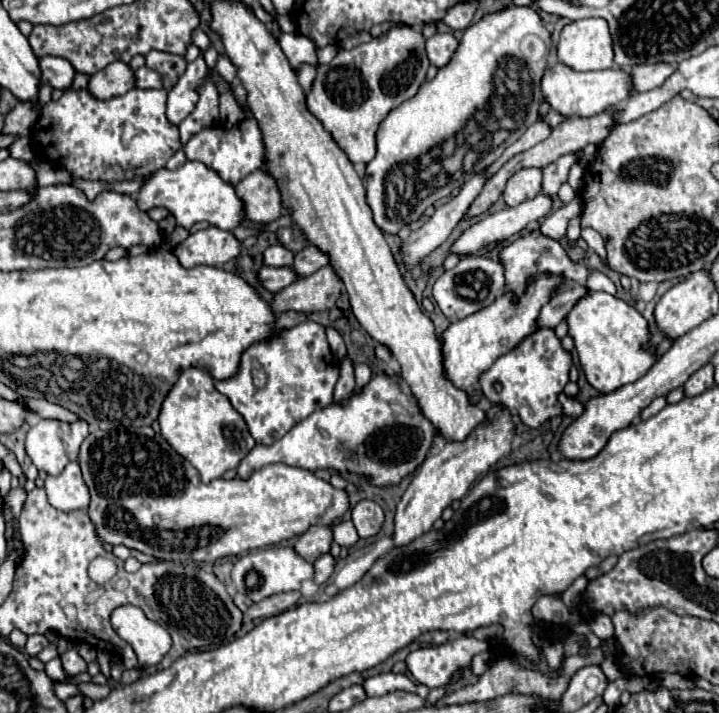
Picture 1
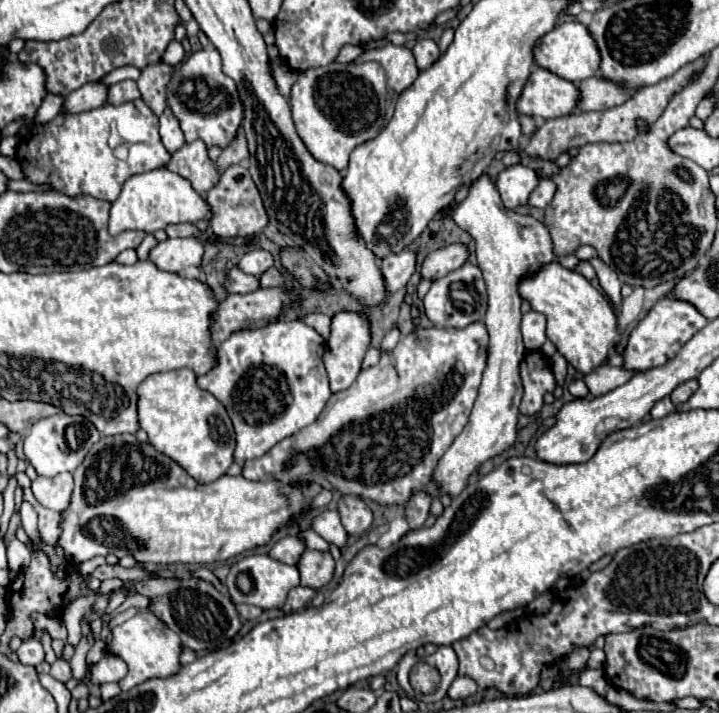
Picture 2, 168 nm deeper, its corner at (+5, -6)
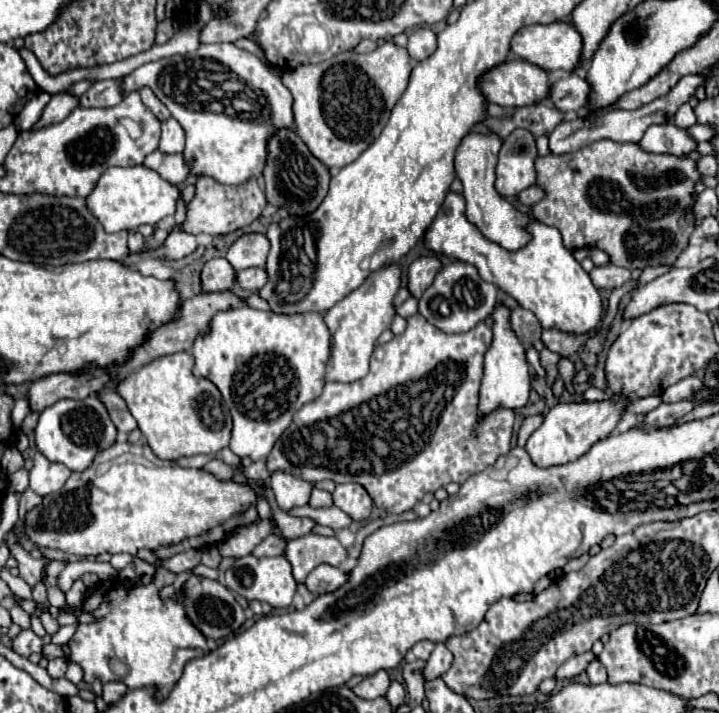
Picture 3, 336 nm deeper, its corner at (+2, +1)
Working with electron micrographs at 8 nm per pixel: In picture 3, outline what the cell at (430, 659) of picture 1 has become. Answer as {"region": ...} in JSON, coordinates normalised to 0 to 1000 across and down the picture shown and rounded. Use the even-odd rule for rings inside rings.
{"region":[[[608,903],[605,912],[599,914],[597,926],[591,928],[591,937],[588,937],[588,954],[605,954],[605,951],[613,951],[624,937],[627,937],[627,928],[630,928],[630,917],[622,912],[619,903]]]}

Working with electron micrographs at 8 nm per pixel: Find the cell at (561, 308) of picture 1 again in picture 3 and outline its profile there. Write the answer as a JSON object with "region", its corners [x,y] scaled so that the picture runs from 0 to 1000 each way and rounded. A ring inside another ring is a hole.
{"region":[[[716,432],[713,440],[711,440],[711,460],[716,463],[716,468],[722,471],[722,477],[727,482],[741,482],[752,474],[752,454],[747,449],[747,443],[739,438],[739,435],[730,435],[730,432]]]}

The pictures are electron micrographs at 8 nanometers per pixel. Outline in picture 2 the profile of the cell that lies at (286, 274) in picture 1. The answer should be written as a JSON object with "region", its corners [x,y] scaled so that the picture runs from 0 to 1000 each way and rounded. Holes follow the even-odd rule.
{"region":[[[325,374],[325,377],[320,377],[317,386],[314,386],[312,405],[314,405],[317,411],[348,411],[348,408],[356,408],[356,405],[359,405],[359,388],[342,386],[342,383],[337,383],[331,374]]]}

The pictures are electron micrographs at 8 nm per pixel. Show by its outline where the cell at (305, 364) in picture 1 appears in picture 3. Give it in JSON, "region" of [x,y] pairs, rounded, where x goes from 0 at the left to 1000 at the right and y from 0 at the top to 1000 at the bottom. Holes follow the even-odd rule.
{"region":[[[346,429],[316,435],[299,440],[293,449],[293,463],[285,471],[277,471],[268,482],[271,502],[271,527],[293,533],[305,550],[310,553],[313,567],[318,569],[324,586],[321,606],[321,634],[332,642],[369,645],[377,634],[382,617],[399,603],[405,586],[416,572],[441,561],[452,544],[452,513],[458,505],[458,482],[460,468],[452,457],[446,438],[424,438],[424,440],[382,440],[363,438]]]}

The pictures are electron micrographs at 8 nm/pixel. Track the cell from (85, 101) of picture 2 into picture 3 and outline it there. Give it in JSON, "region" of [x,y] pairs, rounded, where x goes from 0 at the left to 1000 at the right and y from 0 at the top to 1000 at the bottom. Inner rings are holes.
{"region":[[[96,126],[82,129],[82,132],[74,132],[71,135],[71,143],[60,154],[57,168],[46,180],[60,180],[65,174],[76,174],[82,168],[90,168],[107,149],[110,149],[110,137],[102,135]]]}

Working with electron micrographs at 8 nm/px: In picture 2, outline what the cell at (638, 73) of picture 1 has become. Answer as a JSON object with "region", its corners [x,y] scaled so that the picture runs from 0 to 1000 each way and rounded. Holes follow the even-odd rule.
{"region":[[[837,108],[812,111],[812,116],[804,116],[804,122],[807,122],[807,144],[801,147],[804,156],[840,156],[865,147],[879,133],[865,119]]]}

